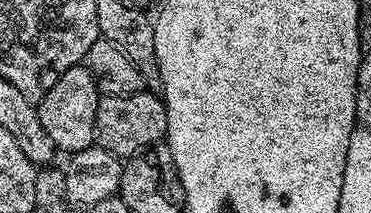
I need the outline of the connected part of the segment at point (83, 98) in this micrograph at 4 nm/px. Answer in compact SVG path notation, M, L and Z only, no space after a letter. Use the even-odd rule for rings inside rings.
M83 63L74 65L36 104L36 113L42 122L42 130L50 138L53 149L71 154L78 150L86 150L96 144L96 119L98 118L98 102L100 91L94 82L94 74Z

